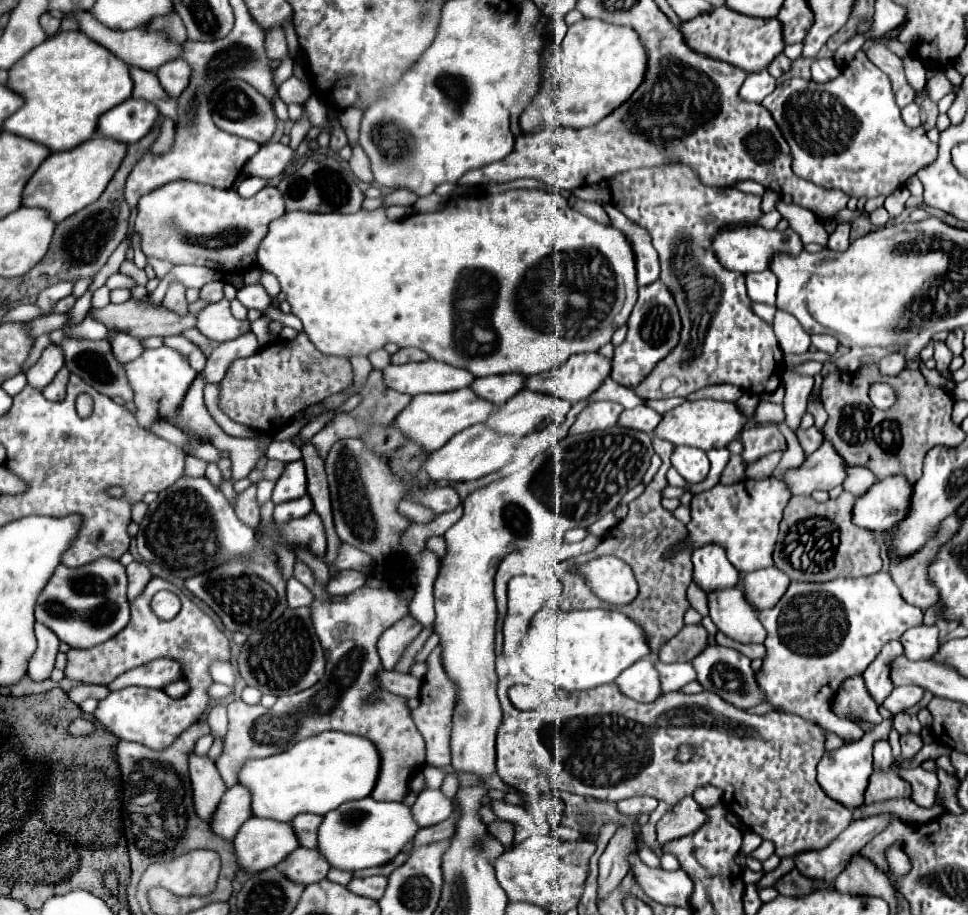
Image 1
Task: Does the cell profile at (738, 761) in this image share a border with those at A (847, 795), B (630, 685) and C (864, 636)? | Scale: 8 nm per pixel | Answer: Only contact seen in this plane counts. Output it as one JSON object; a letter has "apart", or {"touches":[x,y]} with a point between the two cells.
{"A":{"touches":[823,789]},"B":{"touches":[632,697]},"C":{"touches":[802,718]}}

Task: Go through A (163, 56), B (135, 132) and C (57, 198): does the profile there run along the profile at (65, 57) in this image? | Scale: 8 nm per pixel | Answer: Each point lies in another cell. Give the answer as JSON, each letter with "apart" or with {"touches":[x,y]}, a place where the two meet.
{"A":{"touches":[104,46]},"B":{"touches":[107,111]},"C":{"touches":[75,146]}}

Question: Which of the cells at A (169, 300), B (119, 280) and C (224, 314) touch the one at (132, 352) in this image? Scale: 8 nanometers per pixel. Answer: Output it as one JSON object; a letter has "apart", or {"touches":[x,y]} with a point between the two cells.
{"A":"apart","B":"apart","C":"apart"}

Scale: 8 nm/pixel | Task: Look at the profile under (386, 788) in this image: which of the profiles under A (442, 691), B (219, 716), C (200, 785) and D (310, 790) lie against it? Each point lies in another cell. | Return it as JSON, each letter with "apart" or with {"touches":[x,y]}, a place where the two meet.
{"A":{"touches":[421,735]},"B":{"touches":[227,721]},"C":{"touches":[220,775]},"D":{"touches":[316,735]}}

